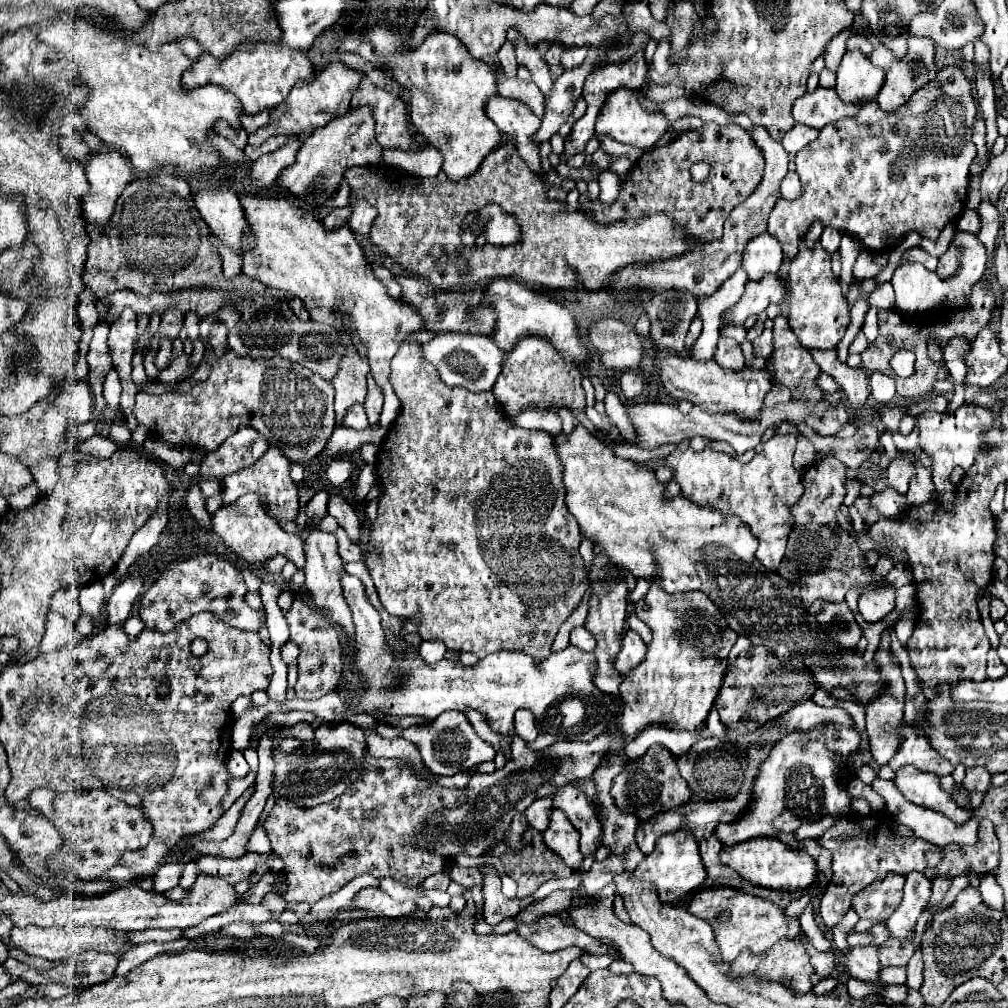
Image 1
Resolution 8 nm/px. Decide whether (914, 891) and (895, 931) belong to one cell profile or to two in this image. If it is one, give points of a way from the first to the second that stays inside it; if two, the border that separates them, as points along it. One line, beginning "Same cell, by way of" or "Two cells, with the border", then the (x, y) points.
Same cell, by way of (904, 910)

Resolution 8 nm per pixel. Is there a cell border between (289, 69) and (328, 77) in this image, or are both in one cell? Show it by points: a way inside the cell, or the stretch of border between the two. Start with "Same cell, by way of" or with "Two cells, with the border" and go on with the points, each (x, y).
Two cells, with the border (270, 111), (281, 105), (281, 102), (287, 98), (289, 92), (298, 81), (313, 81), (317, 70)

